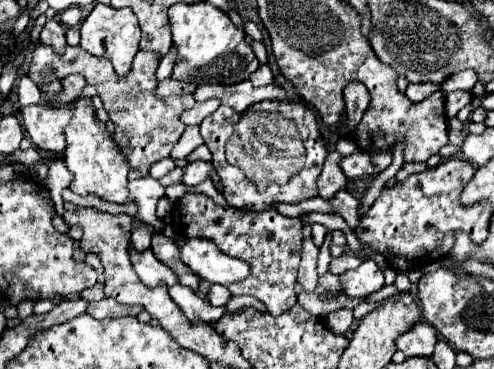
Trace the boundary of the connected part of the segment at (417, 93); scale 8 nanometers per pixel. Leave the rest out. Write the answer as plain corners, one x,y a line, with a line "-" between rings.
427,82
427,84
409,84
407,90
405,90
405,94
407,94
409,100
421,102
421,100
425,100
429,94
433,94
435,90
439,90
439,84
431,84
431,82

